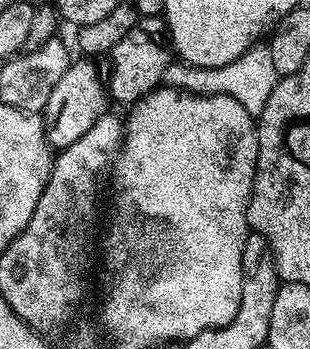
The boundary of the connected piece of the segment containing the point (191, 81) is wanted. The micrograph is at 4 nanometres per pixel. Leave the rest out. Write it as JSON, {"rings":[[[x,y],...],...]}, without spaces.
{"rings":[[[256,44],[250,46],[241,56],[237,56],[233,64],[225,64],[221,68],[201,68],[188,66],[179,60],[172,61],[163,73],[163,82],[168,87],[189,90],[194,94],[227,94],[237,100],[237,104],[241,104],[245,112],[258,116],[265,104],[269,104],[269,96],[273,96],[273,88],[280,77],[277,68],[273,68],[273,56],[267,45]]]}

